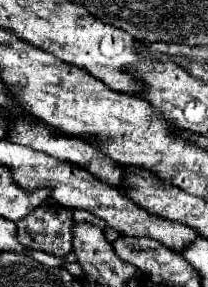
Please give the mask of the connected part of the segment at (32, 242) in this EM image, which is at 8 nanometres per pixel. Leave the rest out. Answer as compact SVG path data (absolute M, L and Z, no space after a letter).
M44 204L16 224L18 242L28 250L66 256L73 250L73 226L74 220L66 210L56 210L52 204Z

